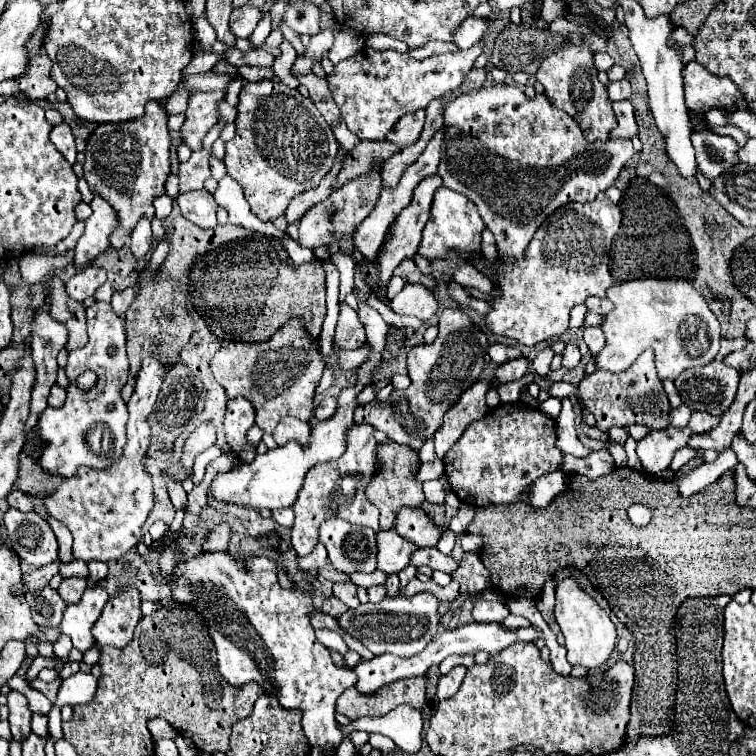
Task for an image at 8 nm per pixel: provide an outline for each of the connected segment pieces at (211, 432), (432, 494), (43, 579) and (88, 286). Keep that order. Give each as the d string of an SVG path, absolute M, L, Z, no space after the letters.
M211 422L201 424L201 426L189 436L189 440L185 442L185 450L183 450L183 458L181 458L183 466L185 466L187 470L191 470L195 456L197 456L199 452L207 450L207 448L213 446L213 444L215 444L215 428L213 428L213 424L211 424Z
M441 480L423 482L423 492L431 504L443 504L445 502L445 490L443 490Z
M59 562L55 564L49 564L49 566L43 566L43 568L37 568L35 572L29 572L29 574L23 574L23 590L21 594L25 596L27 592L31 594L41 594L41 590L49 584L49 580L59 572Z
M87 266L83 272L79 272L73 278L69 278L65 286L67 286L67 292L69 292L69 296L73 300L83 302L85 298L93 296L97 286L101 286L105 280L107 280L105 270L95 268L95 266Z

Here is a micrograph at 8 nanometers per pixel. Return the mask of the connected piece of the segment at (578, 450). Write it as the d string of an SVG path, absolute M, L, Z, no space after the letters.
M570 397L561 400L562 409L559 416L554 420L558 440L556 447L564 454L571 454L577 458L585 458L593 451L582 445L575 427L575 413Z

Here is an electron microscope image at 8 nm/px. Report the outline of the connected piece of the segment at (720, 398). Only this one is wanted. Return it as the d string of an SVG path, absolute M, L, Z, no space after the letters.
M711 362L707 366L685 370L675 380L675 386L691 410L723 416L723 412L727 412L735 400L739 376L741 374L731 366Z

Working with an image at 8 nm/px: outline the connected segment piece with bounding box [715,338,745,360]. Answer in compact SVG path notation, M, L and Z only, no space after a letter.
M723 338L723 340L721 340L721 350L717 352L717 358L715 358L715 360L723 360L729 352L741 350L741 346L745 346L745 338L737 338L737 340L733 340L733 338Z

